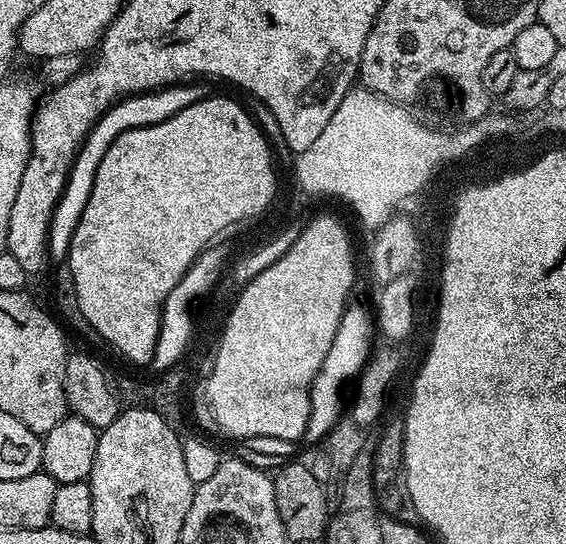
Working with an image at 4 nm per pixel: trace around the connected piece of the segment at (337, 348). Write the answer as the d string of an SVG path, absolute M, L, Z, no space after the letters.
M356 298L349 299L334 334L334 341L314 378L314 384L311 385L310 416L307 417L303 436L305 443L319 443L341 419L342 390L351 379L353 381L363 371L372 354L372 320L374 321L374 318L369 307L367 310Z

